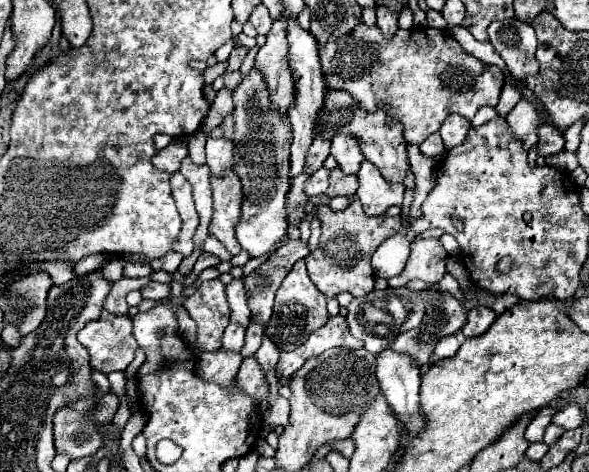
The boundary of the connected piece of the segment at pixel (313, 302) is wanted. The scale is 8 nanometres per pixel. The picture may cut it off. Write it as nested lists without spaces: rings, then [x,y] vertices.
[[[298,261],[290,269],[288,277],[282,281],[282,285],[276,293],[272,317],[270,317],[268,325],[264,327],[264,335],[278,347],[278,351],[294,351],[298,345],[302,345],[302,341],[306,341],[306,337],[310,333],[314,333],[318,327],[326,325],[328,317],[330,315],[326,311],[326,297],[318,291],[318,287],[308,277],[304,261]]]

